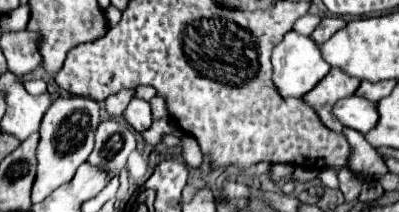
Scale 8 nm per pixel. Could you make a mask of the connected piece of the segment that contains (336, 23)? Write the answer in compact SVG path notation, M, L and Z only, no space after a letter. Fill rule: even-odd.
M332 16L332 18L322 18L320 20L320 24L314 28L314 32L310 34L310 38L320 46L320 44L324 44L336 30L340 30L340 28L344 28L346 26L346 22L342 20L342 18L338 18L338 16Z

